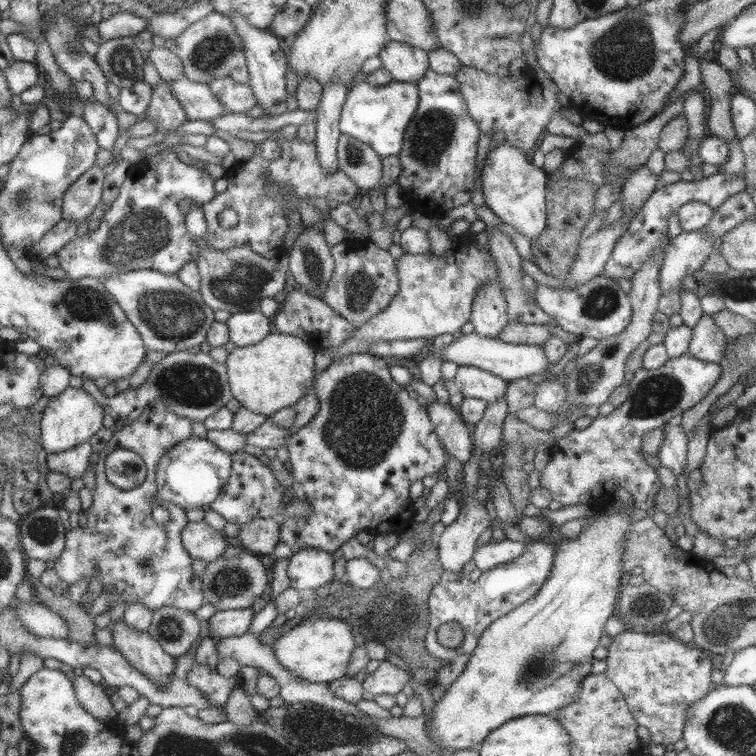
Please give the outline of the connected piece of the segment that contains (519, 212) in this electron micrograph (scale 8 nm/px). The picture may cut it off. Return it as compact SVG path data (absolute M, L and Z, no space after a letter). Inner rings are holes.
M501 142L497 148L487 153L481 176L484 204L491 212L512 226L513 230L523 234L529 241L537 238L545 226L545 186L548 174L539 167L527 162L524 153L511 147L507 142Z

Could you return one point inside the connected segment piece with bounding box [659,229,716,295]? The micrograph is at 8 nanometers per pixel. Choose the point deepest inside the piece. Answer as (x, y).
(686, 252)

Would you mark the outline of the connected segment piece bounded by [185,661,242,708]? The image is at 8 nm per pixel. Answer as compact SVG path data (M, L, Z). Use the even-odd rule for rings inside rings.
M195 661L189 672L185 674L185 682L191 684L193 688L197 688L209 700L211 706L222 708L229 698L229 692L235 686L242 686L239 673L231 678L223 678L217 674L216 668L210 668L205 664L196 664Z

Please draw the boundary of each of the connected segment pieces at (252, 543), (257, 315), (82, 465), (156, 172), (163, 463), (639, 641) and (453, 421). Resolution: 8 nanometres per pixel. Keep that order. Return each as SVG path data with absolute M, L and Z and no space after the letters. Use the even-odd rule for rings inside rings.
M253 517L241 525L237 531L237 540L247 551L258 554L271 554L279 541L279 525L277 518Z
M239 311L230 313L224 322L227 325L228 339L236 347L255 344L270 333L271 318L261 311Z
M81 442L73 448L63 450L63 452L47 454L46 465L49 471L67 474L71 479L80 478L85 469L88 468L91 452L93 452L93 448L91 448L89 442Z
M171 150L160 151L130 166L118 196L101 216L97 229L83 235L76 234L56 253L58 268L69 280L83 277L99 279L139 269L177 274L183 264L196 261L199 250L187 233L177 203L210 202L216 196L214 181L214 174L179 162Z
M189 436L171 446L155 466L156 498L173 503L186 511L205 508L215 500L231 474L231 456L205 438Z
M627 628L607 646L604 676L623 695L635 723L649 731L650 746L673 745L682 740L685 710L711 689L713 664L709 653L674 639L664 630L643 633Z
M427 400L425 410L447 457L453 456L459 464L465 464L471 458L470 426L449 404Z

